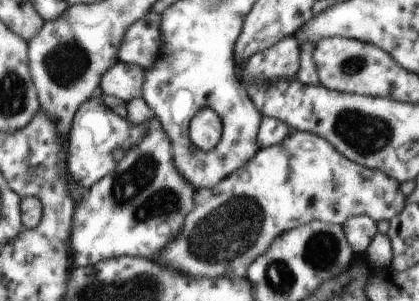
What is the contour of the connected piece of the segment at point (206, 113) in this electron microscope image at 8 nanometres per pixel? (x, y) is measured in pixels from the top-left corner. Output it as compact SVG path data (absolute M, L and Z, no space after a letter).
M201 109L191 122L191 141L201 149L208 149L220 143L222 120L213 109Z

